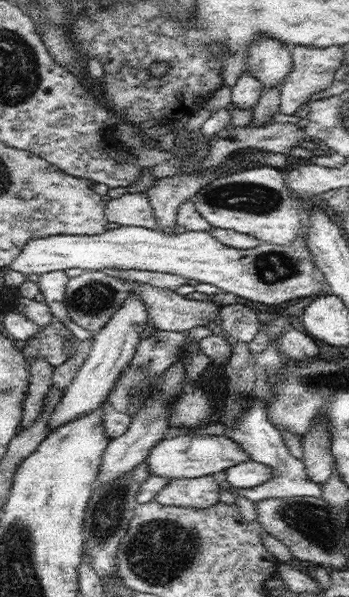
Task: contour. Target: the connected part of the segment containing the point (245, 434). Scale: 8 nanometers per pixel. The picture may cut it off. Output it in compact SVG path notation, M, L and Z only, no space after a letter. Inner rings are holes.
M249 398L249 410L241 412L237 424L233 426L233 430L225 429L224 434L231 440L234 440L240 448L249 454L249 458L253 461L272 468L273 478L265 484L251 488L235 488L225 489L225 491L234 491L243 498L251 500L251 502L259 502L265 498L271 497L292 497L292 496L322 496L322 486L309 478L308 472L304 469L302 460L294 458L287 446L283 442L281 432L271 424L269 416L267 416L267 403L261 398Z

